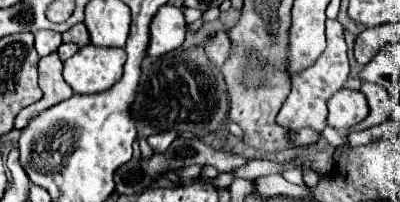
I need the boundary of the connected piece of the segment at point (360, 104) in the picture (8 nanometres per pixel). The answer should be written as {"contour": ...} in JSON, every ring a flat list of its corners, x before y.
{"contour":[[339,90,327,102,327,124,335,130,349,130,359,124,367,114,367,98,357,90]]}

